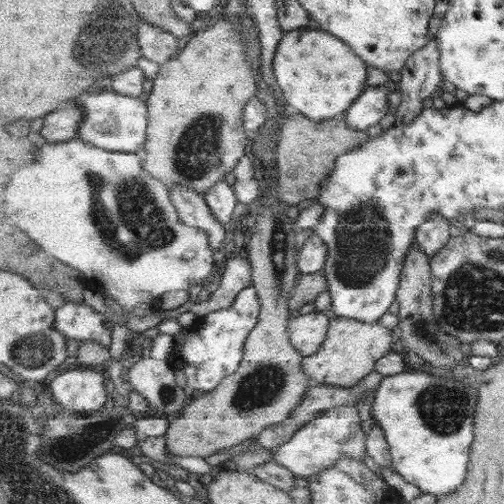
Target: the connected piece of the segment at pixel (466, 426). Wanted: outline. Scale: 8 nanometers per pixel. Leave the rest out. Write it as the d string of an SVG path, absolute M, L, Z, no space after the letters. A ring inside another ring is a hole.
M406 370L383 377L375 391L371 418L384 430L398 474L422 493L439 498L464 489L479 400L476 382L463 383L427 371Z

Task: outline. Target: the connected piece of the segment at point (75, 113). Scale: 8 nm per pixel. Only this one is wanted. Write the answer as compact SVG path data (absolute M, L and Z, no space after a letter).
M75 102L44 117L39 131L46 144L61 144L80 138L79 129L83 122L83 110Z

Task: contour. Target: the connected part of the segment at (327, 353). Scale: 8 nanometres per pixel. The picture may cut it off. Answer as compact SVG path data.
M333 315L324 345L317 353L304 357L301 370L312 384L349 388L376 371L376 362L391 352L394 341L391 330L380 321L363 322Z

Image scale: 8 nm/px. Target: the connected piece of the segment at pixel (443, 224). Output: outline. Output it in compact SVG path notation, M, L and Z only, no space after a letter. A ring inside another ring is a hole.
M433 213L432 216L433 218L420 225L416 234L418 245L427 253L430 260L451 238L450 222L447 222L447 218L443 218L439 213Z

